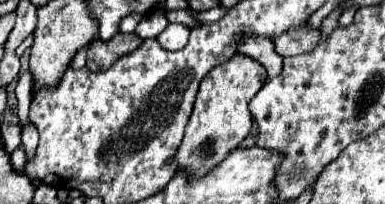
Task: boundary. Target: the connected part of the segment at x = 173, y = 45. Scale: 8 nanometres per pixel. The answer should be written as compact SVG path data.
M171 23L165 27L163 33L159 33L157 41L163 49L167 51L179 51L187 45L187 39L189 39L189 27L187 25L181 25L181 23Z

